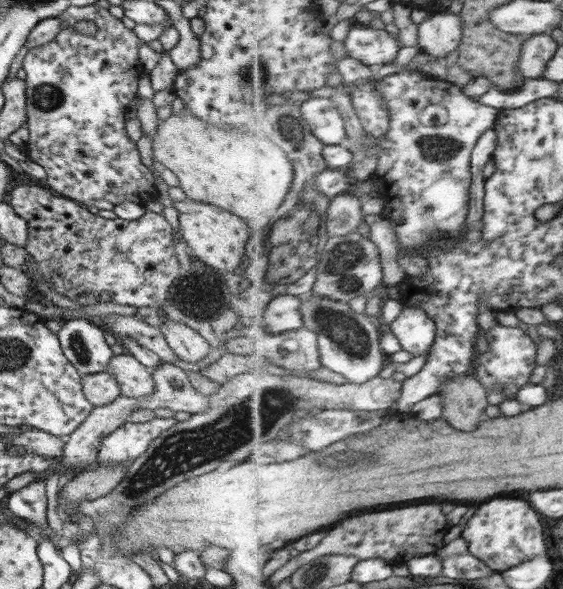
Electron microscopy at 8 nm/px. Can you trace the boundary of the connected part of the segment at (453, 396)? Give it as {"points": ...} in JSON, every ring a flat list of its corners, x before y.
{"points":[[472,374,444,383,437,392,444,402,443,418,458,430,476,430,476,426,487,418,484,410,491,404,488,393]]}

